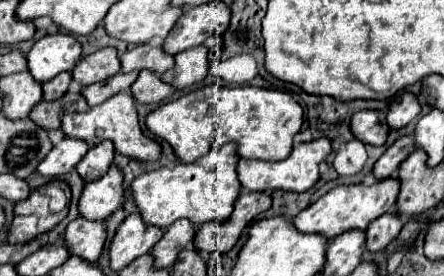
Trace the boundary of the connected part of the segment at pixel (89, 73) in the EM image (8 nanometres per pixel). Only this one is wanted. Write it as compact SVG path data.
M101 48L85 58L79 60L79 64L71 70L73 80L77 80L81 86L89 86L95 82L103 82L111 76L115 76L121 70L121 62L115 48Z

